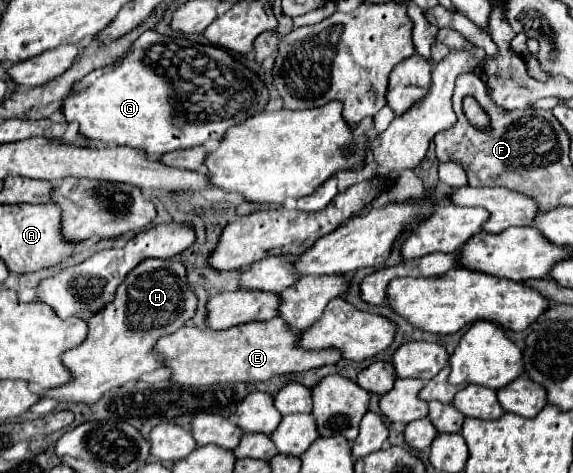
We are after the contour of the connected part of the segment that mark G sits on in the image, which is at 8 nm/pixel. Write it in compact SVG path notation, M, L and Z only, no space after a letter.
M144 31L134 41L124 59L116 61L112 69L110 65L94 69L72 87L70 95L64 101L64 117L66 121L78 121L80 133L88 139L100 141L104 145L128 145L134 149L142 149L152 157L162 157L164 153L176 149L204 145L210 139L224 139L226 131L232 125L264 111L266 101L260 97L260 93L270 93L264 79L260 79L252 69L238 63L228 51L212 45L202 45L186 37L166 37L156 31Z

